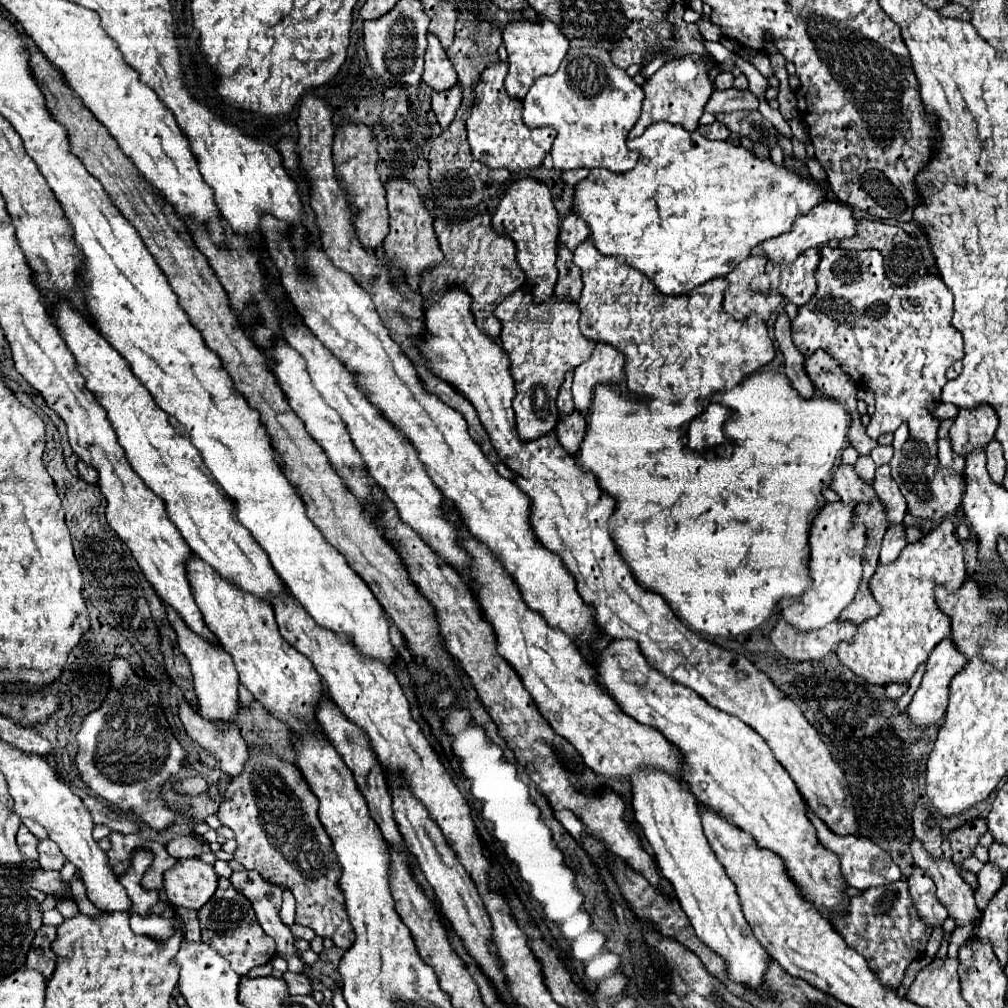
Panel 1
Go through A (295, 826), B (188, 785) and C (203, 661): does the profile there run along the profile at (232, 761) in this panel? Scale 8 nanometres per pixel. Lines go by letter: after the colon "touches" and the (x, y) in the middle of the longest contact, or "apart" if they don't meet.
A: touches (244, 767)
B: apart
C: touches (204, 717)

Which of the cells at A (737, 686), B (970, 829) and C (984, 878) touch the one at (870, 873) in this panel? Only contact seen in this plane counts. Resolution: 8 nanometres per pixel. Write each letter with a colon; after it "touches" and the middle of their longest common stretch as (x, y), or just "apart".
A: touches (827, 824)
B: apart
C: apart

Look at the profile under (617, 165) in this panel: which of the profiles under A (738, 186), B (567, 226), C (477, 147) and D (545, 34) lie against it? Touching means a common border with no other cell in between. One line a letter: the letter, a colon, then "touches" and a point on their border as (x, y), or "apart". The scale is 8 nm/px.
A: touches (621, 172)
B: apart
C: touches (538, 127)
D: touches (545, 75)

